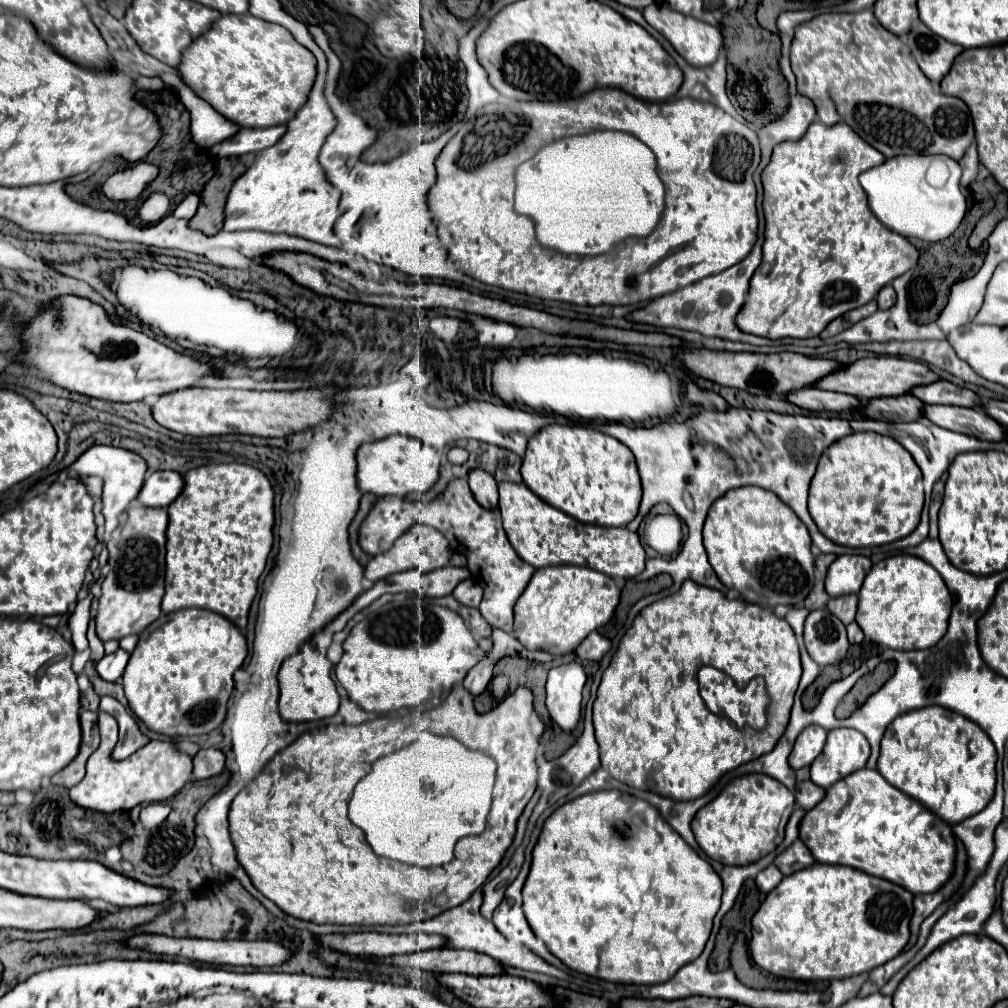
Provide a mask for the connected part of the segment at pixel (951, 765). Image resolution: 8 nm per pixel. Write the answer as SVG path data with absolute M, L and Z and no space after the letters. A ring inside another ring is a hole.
M927 706L923 710L911 710L903 716L897 716L897 720L887 726L887 732L881 740L881 756L877 760L877 770L899 790L919 800L925 808L933 810L941 820L949 824L959 824L965 818L981 812L991 802L997 782L995 764L995 746L975 722L943 706Z

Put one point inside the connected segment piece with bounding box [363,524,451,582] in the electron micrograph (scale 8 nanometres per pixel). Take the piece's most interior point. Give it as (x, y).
(413, 550)

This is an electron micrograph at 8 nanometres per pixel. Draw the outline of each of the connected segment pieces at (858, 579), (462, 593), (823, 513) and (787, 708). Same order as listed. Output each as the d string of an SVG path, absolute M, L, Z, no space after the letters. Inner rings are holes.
M839 556L827 572L825 590L829 596L843 596L843 594L857 594L861 584L871 570L871 560L867 556Z
M463 580L463 582L453 590L453 596L463 605L478 607L483 597L483 589L479 588L473 580Z
M857 432L847 438L841 438L833 442L821 456L817 472L811 480L809 490L809 512L821 530L831 542L851 548L867 548L867 546L881 546L895 542L899 538L909 536L923 512L925 504L925 492L923 492L923 480L921 480L919 466L907 452L903 452L903 446L891 440L883 434L873 432Z
M687 580L677 594L641 610L603 674L597 700L593 704L593 724L601 748L601 766L615 780L627 786L671 796L671 800L695 800L707 794L725 772L767 754L777 744L789 724L801 672L799 646L787 620L777 618L771 608L761 608L741 600L727 600L719 590ZM703 664L725 672L739 688L745 688L755 676L765 678L767 692L771 696L769 722L765 730L739 730L731 724L731 720L709 712L699 696L697 684L697 670Z

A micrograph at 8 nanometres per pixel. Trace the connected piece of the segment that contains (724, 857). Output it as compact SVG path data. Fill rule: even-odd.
M767 774L735 778L725 790L701 808L693 820L693 832L701 850L721 864L745 866L773 852L785 838L785 826L795 810L795 794Z

